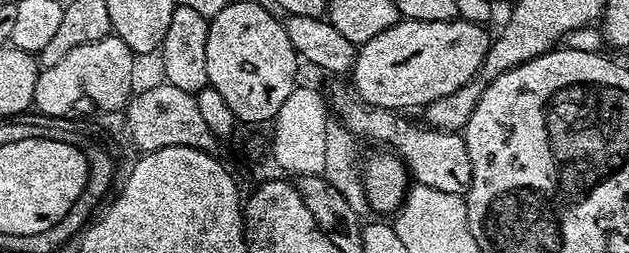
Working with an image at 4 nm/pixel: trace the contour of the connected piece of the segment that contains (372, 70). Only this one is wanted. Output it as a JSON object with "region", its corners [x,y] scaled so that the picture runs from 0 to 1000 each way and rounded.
{"region":[[[634,75],[617,119],[598,134],[563,213],[561,375],[590,427],[676,431],[679,411],[712,387],[749,328],[766,273],[782,170],[768,99],[741,79],[661,83]]]}

